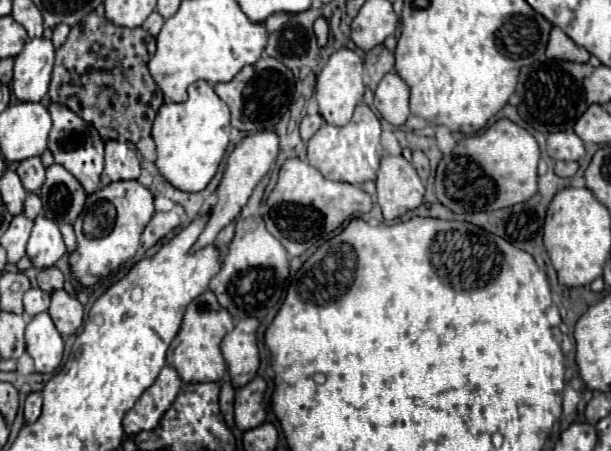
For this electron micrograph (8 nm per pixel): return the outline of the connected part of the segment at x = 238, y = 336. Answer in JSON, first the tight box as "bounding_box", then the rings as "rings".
{"bounding_box":[221,320,259,388],"rings":[[[239,320],[237,326],[221,340],[221,352],[231,376],[233,388],[245,386],[259,368],[259,350],[255,330],[259,320]]]}

